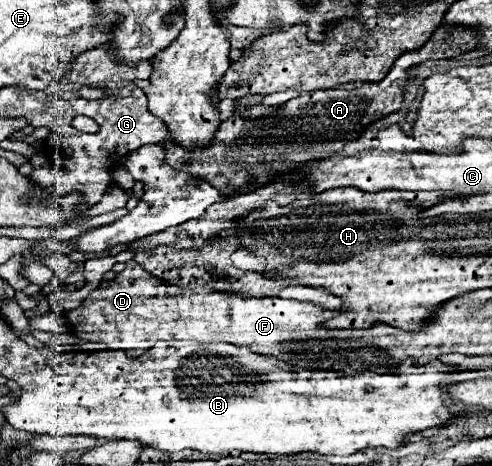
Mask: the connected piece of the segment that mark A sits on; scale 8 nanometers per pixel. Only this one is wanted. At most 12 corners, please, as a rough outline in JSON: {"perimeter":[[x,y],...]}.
{"perimeter":[[439,26],[381,82],[231,116],[211,146],[165,160],[221,190],[325,158],[401,108],[411,66],[473,50]]}

